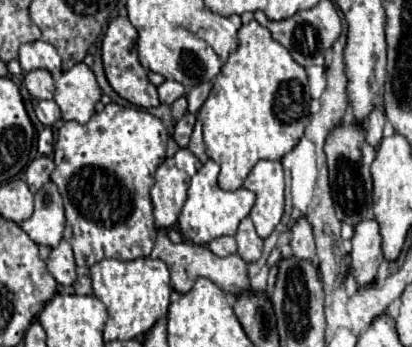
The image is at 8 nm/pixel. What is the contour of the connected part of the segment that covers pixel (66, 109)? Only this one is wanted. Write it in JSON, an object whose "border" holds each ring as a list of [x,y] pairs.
{"border":[[[84,63],[74,65],[56,81],[54,101],[58,103],[64,121],[86,123],[94,115],[94,107],[100,97],[102,91],[98,87],[98,81],[92,69]]]}

